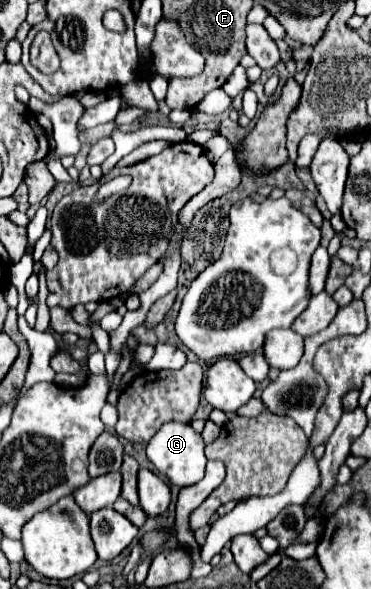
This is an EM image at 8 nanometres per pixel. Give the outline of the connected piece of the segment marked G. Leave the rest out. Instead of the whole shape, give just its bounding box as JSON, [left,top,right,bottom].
[147,421,207,487]

